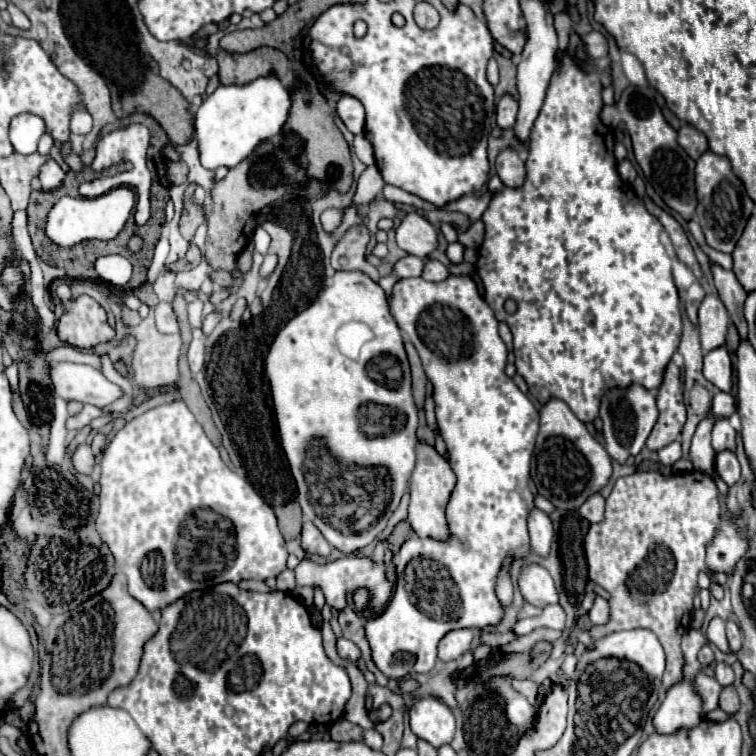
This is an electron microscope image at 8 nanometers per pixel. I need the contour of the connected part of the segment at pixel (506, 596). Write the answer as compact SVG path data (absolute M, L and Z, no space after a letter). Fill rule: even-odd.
M511 558L505 560L505 566L503 570L499 572L497 576L497 584L495 584L495 592L497 592L497 598L503 606L509 606L509 602L513 600L513 586L511 586L511 576L509 576L509 568L507 568L507 562Z

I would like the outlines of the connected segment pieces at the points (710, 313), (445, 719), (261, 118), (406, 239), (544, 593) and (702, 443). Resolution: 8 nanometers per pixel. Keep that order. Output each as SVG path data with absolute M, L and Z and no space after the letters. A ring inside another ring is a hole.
M705 296L699 306L699 332L701 332L701 346L705 352L725 346L729 314L719 296Z
M423 698L409 708L409 726L417 738L427 740L435 748L449 744L455 734L451 710L435 698Z
M275 76L257 78L245 86L219 86L211 96L203 98L195 114L195 138L199 144L201 164L207 170L217 170L219 166L237 166L259 142L281 132L289 106L291 92Z
M409 212L395 232L399 248L413 256L425 258L437 248L437 230L417 212Z
M525 564L521 568L521 574L519 574L519 590L523 594L523 598L527 602L531 602L533 606L539 606L539 608L545 608L547 604L557 604L557 590L555 590L555 584L553 584L553 578L549 576L549 572L539 566L539 564Z
M705 418L697 426L691 442L691 462L693 468L705 474L715 472L715 452L711 446L711 428L713 428L715 418Z

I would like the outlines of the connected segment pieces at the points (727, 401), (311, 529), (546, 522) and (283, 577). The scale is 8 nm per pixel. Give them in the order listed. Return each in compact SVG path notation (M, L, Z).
M725 392L715 394L713 408L711 408L715 418L729 418L735 410L737 410L737 406L735 406L735 398L731 394L725 394Z
M303 522L303 532L301 532L301 546L305 548L307 554L321 554L321 556L329 556L331 546L329 542L323 538L323 534L317 530L317 526L313 522Z
M533 508L529 510L529 516L527 516L527 528L529 528L529 538L531 538L529 542L531 550L541 556L547 556L551 550L551 540L553 540L551 518L543 510Z
M283 570L283 572L277 576L277 590L291 592L293 588L295 588L295 574L293 574L293 570Z

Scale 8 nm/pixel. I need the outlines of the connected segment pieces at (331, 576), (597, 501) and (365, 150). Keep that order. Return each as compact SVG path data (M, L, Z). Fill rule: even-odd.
M349 554L349 556L337 558L337 560L331 560L331 562L323 562L323 564L305 558L295 568L295 574L297 574L297 586L317 586L317 588L321 588L327 604L335 610L343 610L347 606L347 594L353 594L359 588L369 590L369 608L363 610L363 616L367 616L367 618L375 616L391 600L393 582L387 576L385 562L375 562L371 556Z
M595 492L593 496L589 496L589 500L585 500L585 504L579 508L579 514L587 518L591 524L601 522L603 512L605 512L605 498L601 496L601 492Z
M361 134L361 136L355 136L355 142L353 142L353 150L357 154L357 158L367 164L367 166L373 166L375 164L375 158L373 158L373 146L371 142Z

